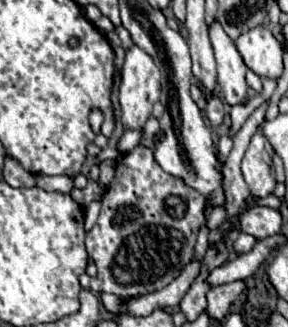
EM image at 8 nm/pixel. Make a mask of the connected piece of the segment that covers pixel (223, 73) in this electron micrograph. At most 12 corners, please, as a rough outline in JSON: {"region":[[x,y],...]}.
{"region":[[214,22],[210,42],[224,100],[248,98],[246,64],[234,40]]}

